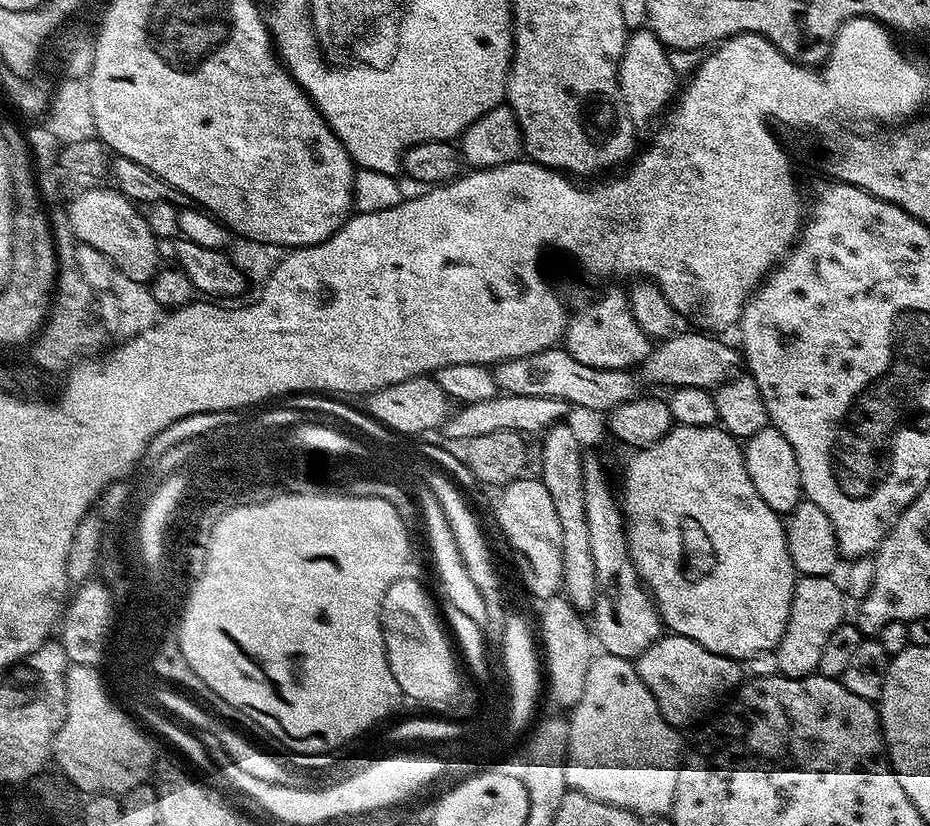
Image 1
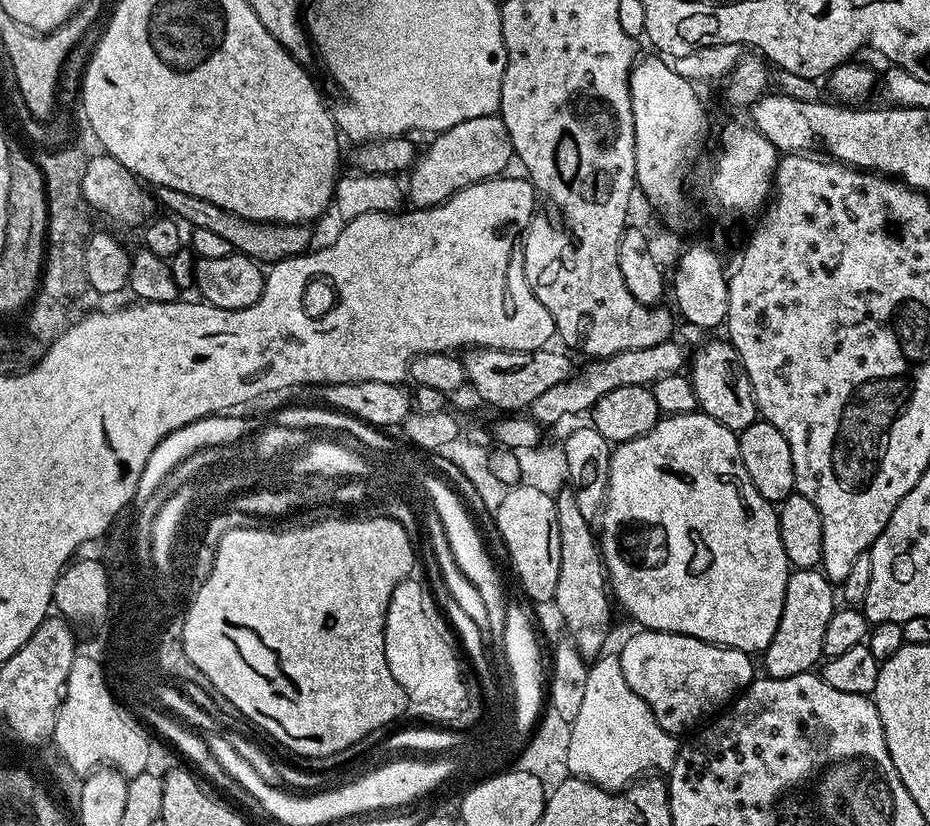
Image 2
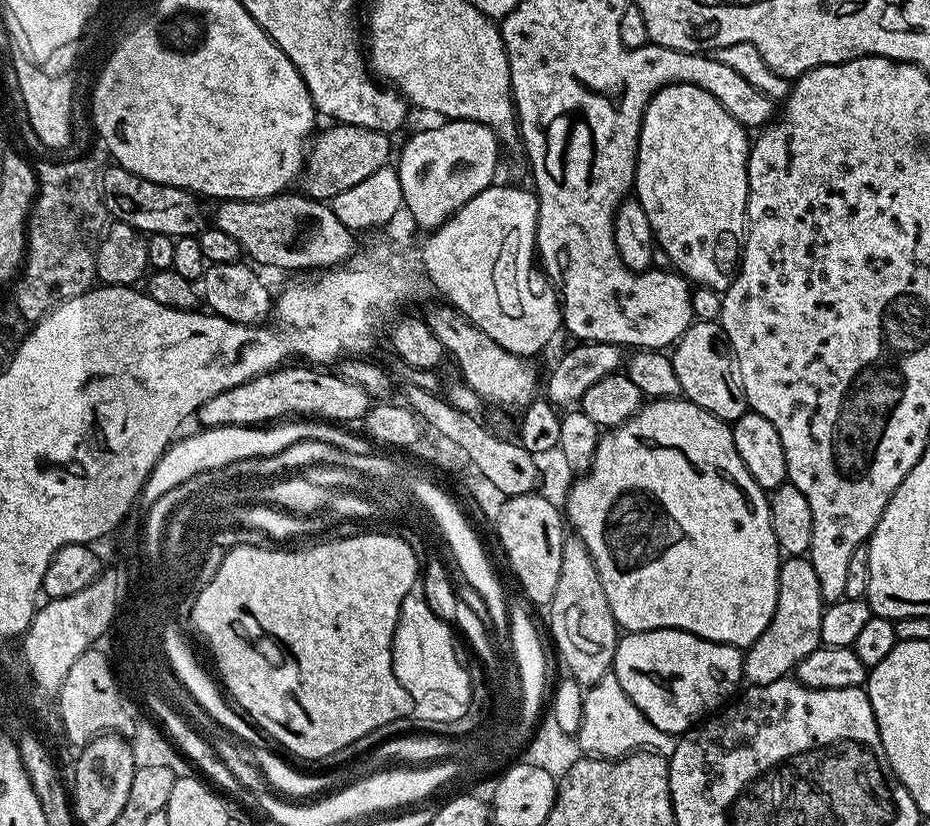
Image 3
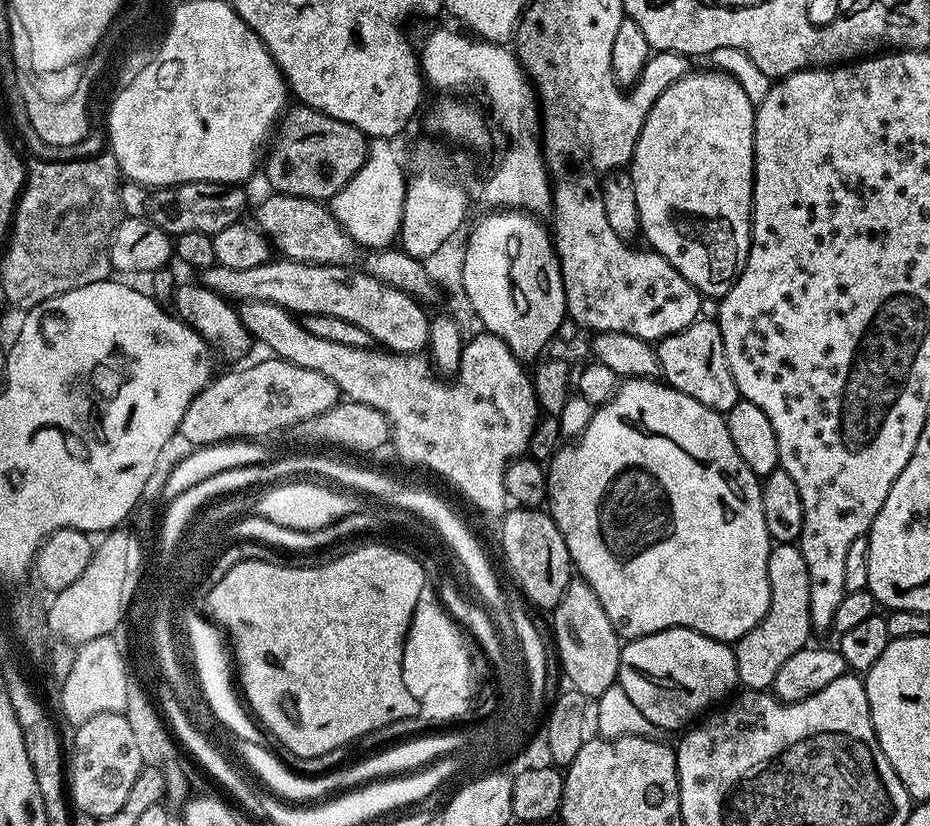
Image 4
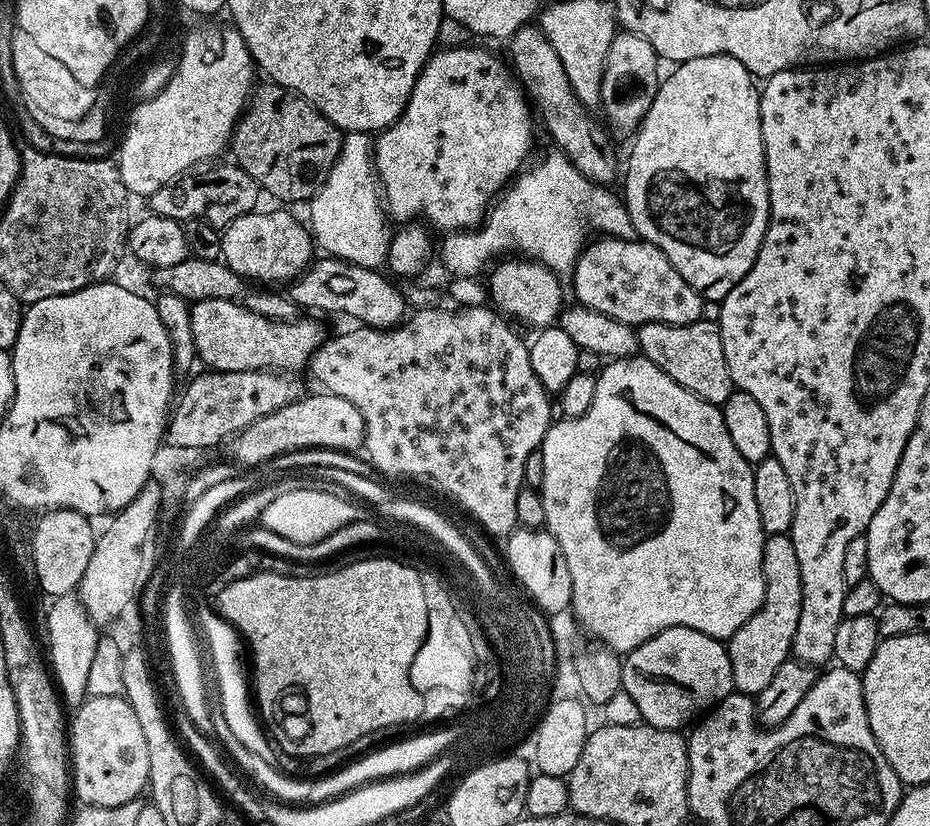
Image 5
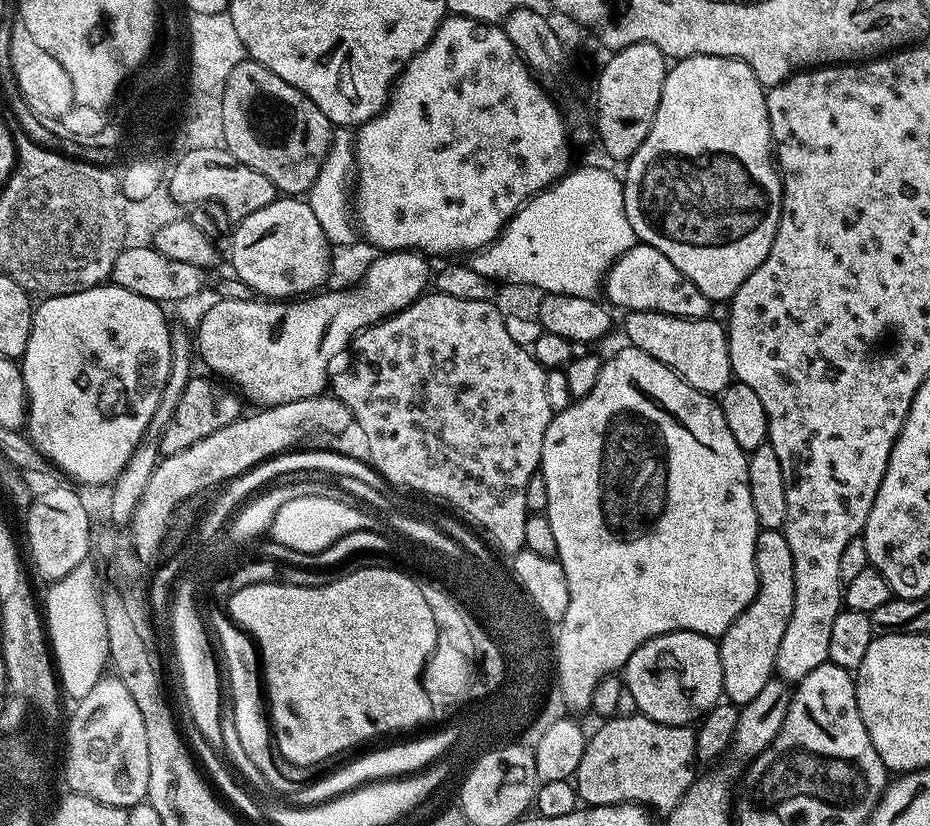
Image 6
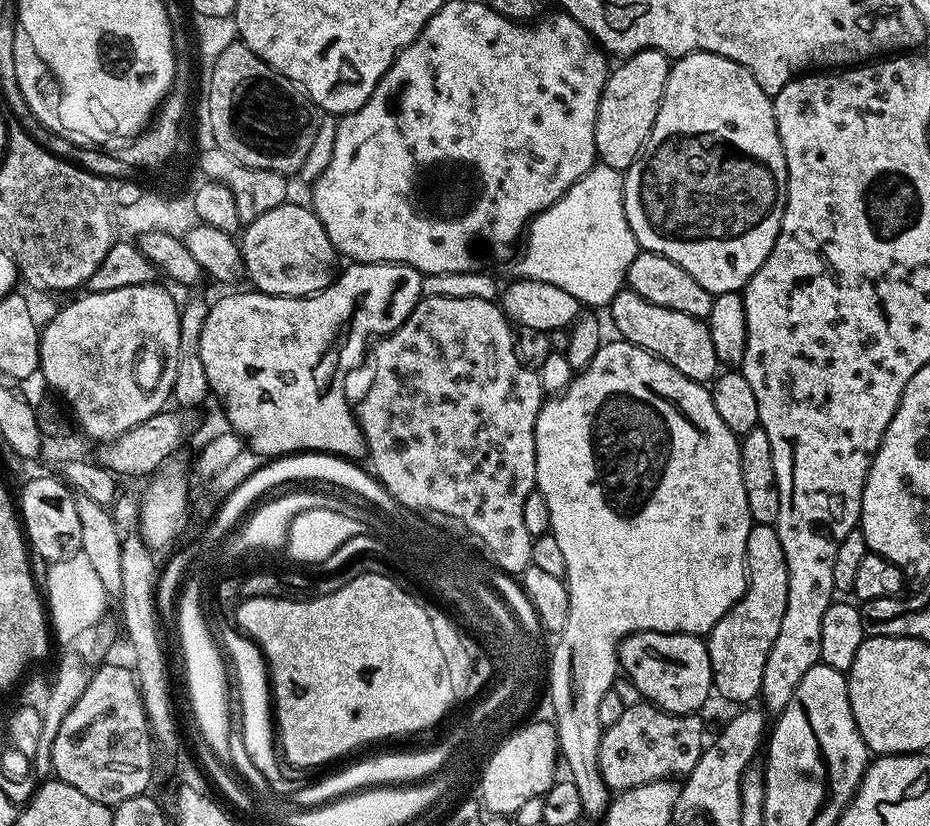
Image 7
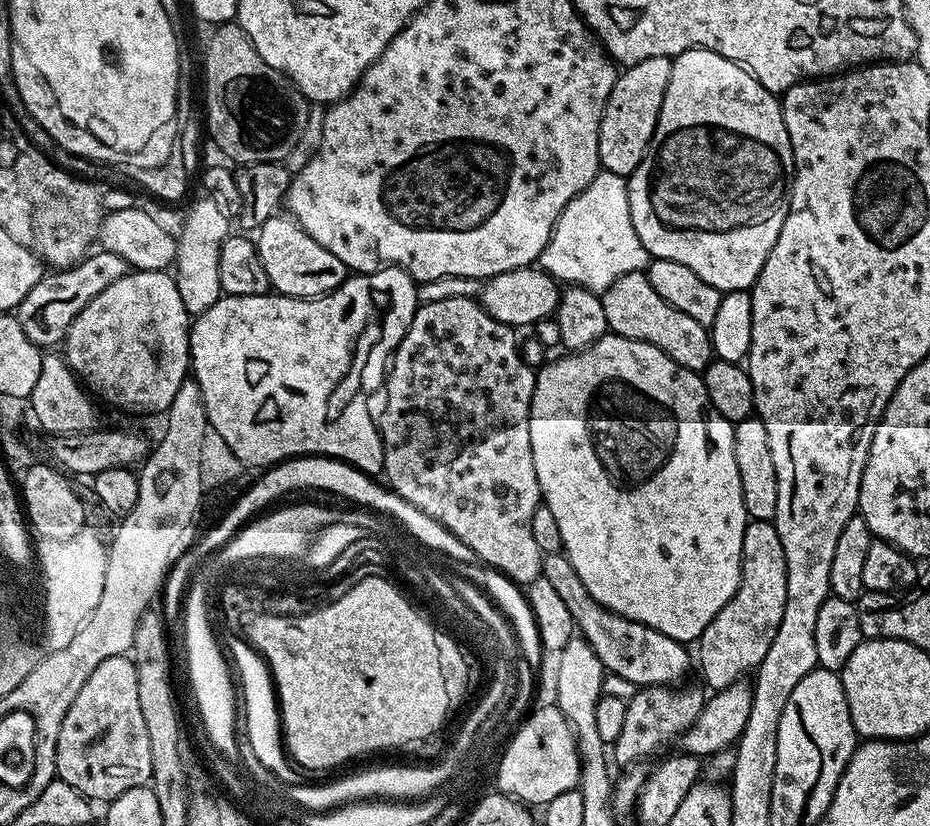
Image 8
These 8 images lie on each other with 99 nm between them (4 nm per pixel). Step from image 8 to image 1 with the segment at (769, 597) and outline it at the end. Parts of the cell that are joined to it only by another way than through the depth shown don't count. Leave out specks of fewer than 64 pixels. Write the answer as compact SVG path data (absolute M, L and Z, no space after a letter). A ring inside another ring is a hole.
M800 576L797 579L790 606L790 618L786 622L786 630L782 634L780 644L774 650L775 671L779 675L795 680L813 675L830 634L834 634L836 627L845 623L846 593L843 587L834 581L832 576Z

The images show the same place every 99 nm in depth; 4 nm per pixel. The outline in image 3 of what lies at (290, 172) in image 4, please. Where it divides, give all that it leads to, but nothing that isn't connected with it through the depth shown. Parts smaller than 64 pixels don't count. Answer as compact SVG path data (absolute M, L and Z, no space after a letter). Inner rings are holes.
M333 123L332 128L328 128L325 132L317 131L314 139L311 141L310 147L306 152L304 161L304 170L302 173L303 191L311 196L313 200L323 200L330 202L338 194L342 194L342 190L350 190L350 186L362 182L365 178L370 178L370 174L374 174L374 170L382 170L389 167L391 158L394 156L394 148L392 152L392 144L389 133L379 132L378 130L370 130L362 126L354 126L353 124L337 124Z

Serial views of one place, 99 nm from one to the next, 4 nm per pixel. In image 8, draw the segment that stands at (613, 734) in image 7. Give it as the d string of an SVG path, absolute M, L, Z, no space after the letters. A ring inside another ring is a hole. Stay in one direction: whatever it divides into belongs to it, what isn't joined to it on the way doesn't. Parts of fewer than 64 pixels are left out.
M637 687L634 698L630 698L626 702L626 719L622 725L622 734L618 734L614 745L617 762L624 764L623 766L636 766L644 762L640 760L648 760L651 756L656 755L659 757L665 751L663 748L667 744L675 745L684 735L684 731L690 726L694 726L698 714L702 714L706 692L703 687L700 688Z

